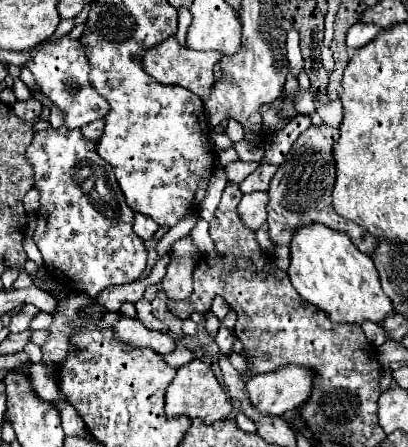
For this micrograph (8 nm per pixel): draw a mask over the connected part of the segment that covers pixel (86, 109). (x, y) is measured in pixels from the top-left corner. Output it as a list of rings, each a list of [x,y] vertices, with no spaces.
[[[62,35],[58,39],[52,39],[44,43],[40,49],[34,49],[30,59],[24,63],[32,75],[36,77],[42,93],[62,111],[66,113],[66,127],[76,129],[82,125],[88,125],[90,121],[102,119],[102,115],[108,113],[108,101],[98,95],[98,91],[90,85],[88,73],[90,65],[86,59],[86,53],[82,49],[80,39],[74,39],[70,35]]]

